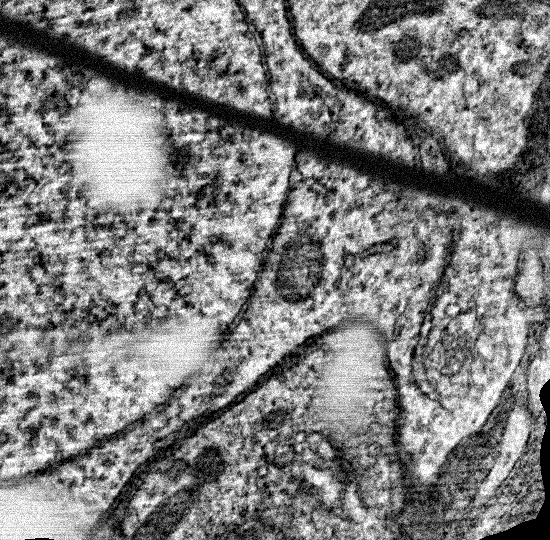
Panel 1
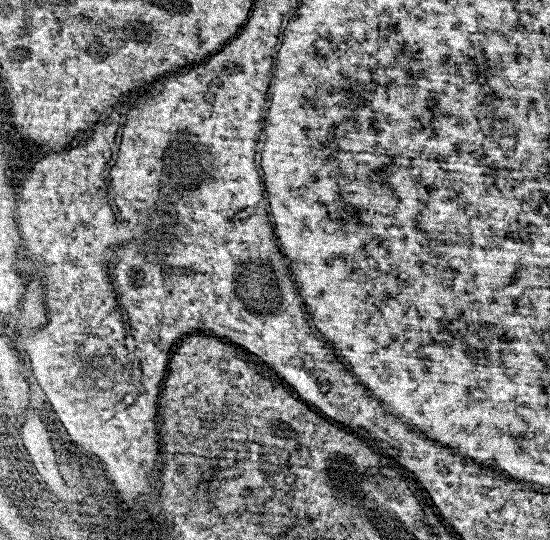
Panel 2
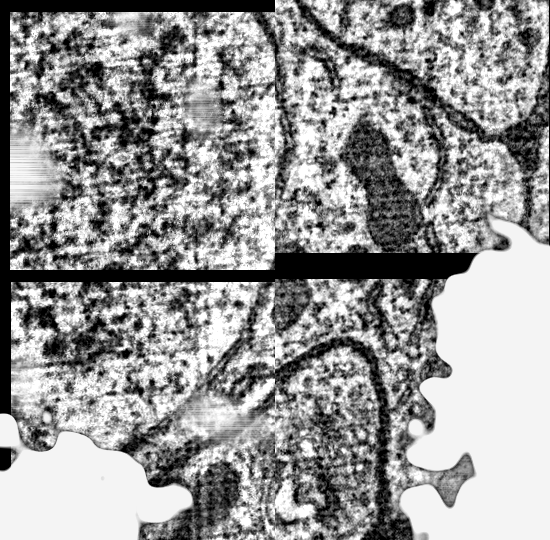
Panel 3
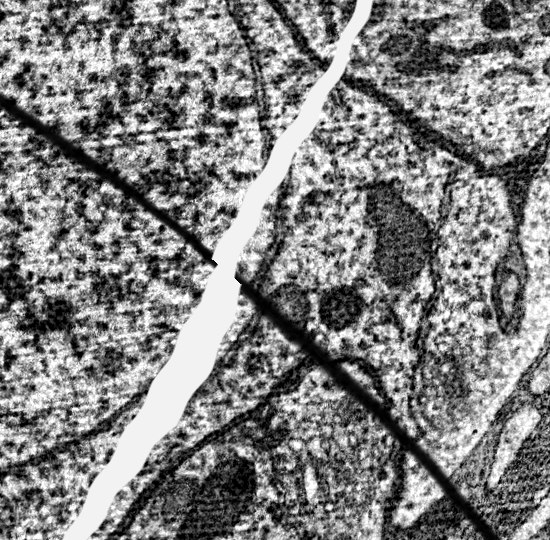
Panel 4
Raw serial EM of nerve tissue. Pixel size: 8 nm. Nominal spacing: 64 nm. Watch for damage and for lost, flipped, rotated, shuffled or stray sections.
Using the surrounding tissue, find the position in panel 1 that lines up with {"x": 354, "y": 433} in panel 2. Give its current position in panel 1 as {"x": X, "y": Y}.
{"x": 198, "y": 424}

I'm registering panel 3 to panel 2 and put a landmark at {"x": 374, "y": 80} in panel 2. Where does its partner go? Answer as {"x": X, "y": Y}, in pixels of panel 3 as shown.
{"x": 185, "y": 92}

